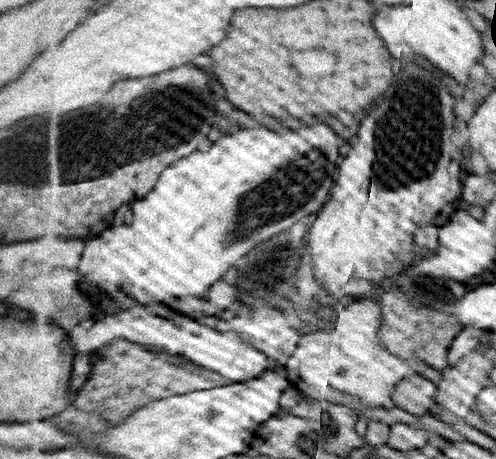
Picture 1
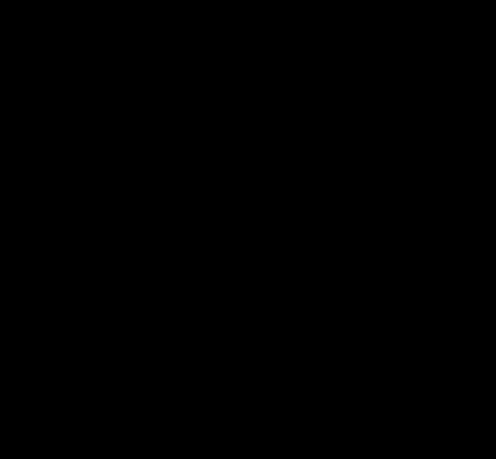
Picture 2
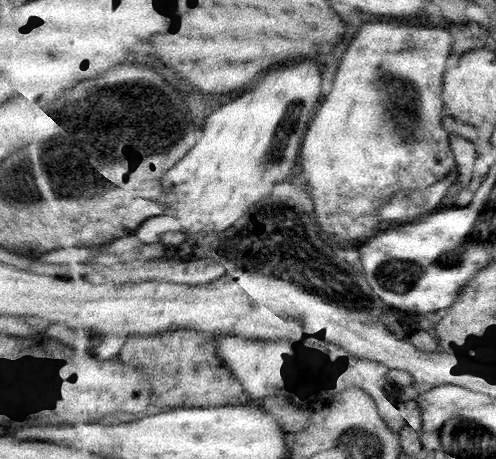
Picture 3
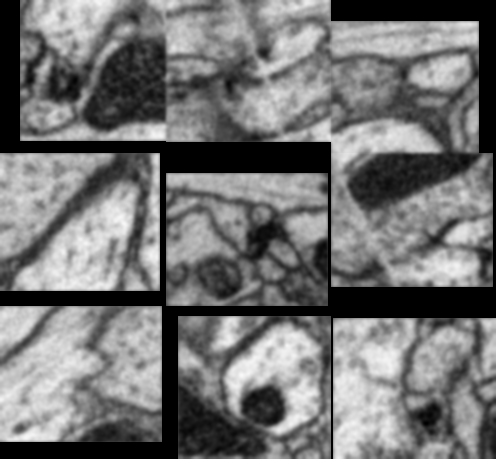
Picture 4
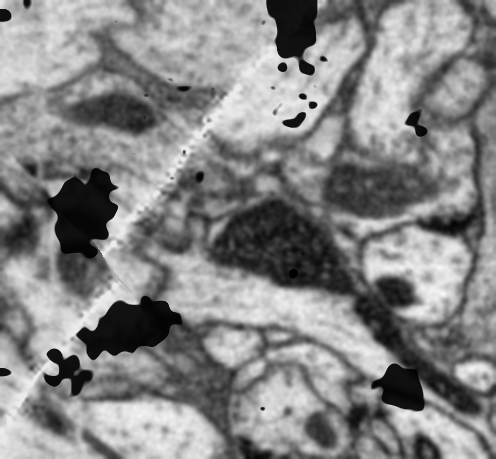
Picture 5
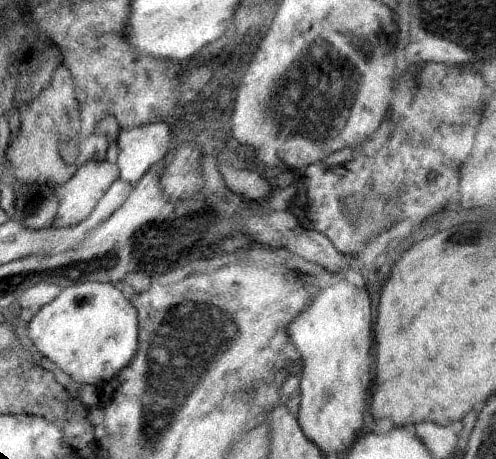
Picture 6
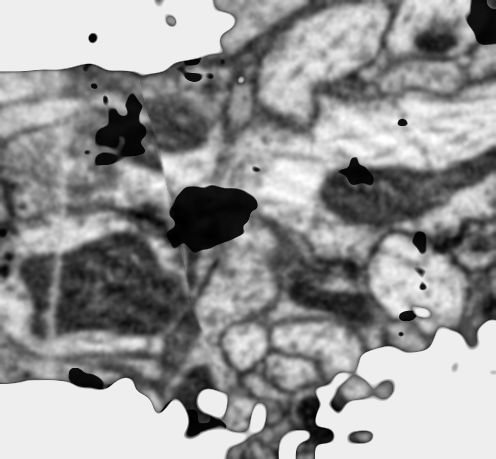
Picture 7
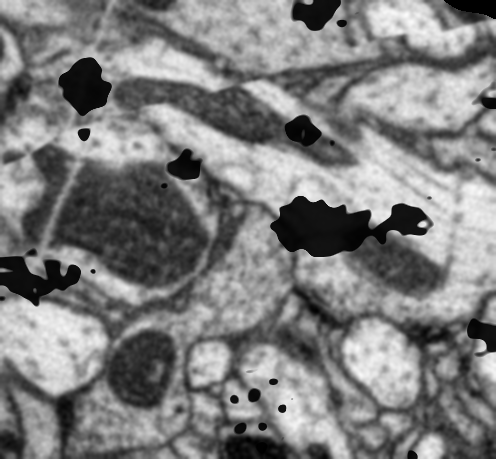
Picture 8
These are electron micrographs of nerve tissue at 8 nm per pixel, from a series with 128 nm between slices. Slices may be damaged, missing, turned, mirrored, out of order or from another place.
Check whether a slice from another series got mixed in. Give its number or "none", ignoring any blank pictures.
none

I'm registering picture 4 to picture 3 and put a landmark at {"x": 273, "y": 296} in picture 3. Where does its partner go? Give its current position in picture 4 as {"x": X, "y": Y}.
{"x": 469, "y": 27}

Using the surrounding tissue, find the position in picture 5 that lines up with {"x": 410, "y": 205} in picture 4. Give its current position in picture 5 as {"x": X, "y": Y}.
{"x": 89, "y": 143}

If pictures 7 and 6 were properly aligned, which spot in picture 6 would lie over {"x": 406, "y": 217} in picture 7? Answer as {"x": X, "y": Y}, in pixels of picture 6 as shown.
{"x": 144, "y": 359}

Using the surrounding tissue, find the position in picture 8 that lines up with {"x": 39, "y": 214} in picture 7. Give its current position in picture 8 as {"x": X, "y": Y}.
{"x": 44, "y": 124}

